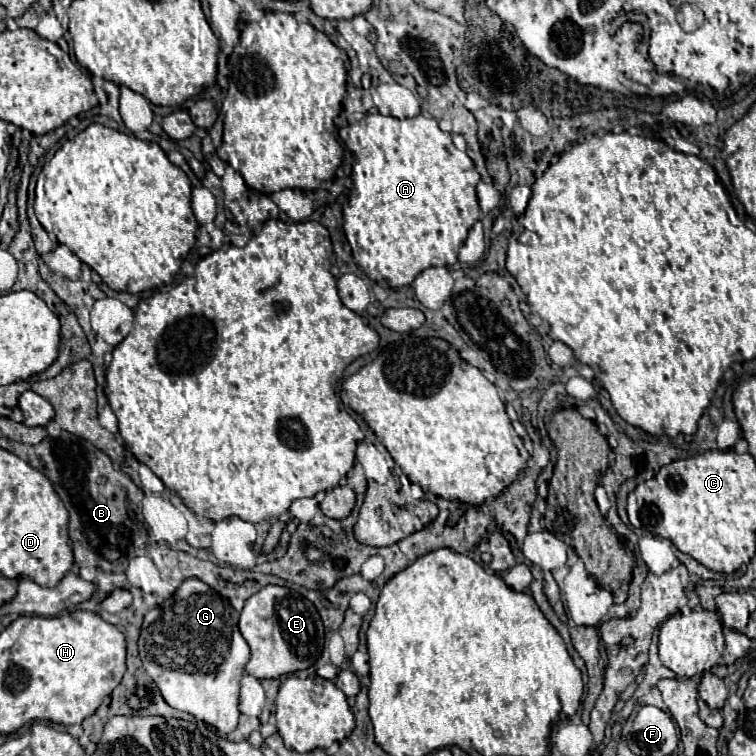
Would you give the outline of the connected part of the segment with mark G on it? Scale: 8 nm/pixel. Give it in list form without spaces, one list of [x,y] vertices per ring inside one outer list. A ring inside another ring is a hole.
[[[188,578],[176,594],[144,616],[140,640],[140,658],[148,676],[156,682],[162,698],[176,710],[214,726],[228,734],[238,726],[238,694],[244,666],[250,660],[250,648],[238,630],[234,608],[196,578]]]

